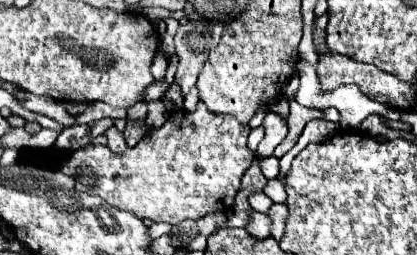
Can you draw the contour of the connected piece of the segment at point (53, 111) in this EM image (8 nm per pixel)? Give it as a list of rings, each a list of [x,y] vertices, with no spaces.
[[[23,92],[19,96],[19,104],[31,112],[37,112],[37,114],[43,114],[43,116],[49,116],[57,122],[61,122],[65,128],[69,126],[75,126],[75,118],[67,114],[63,102],[57,102],[57,100],[51,100],[47,96],[33,96],[29,92]]]

